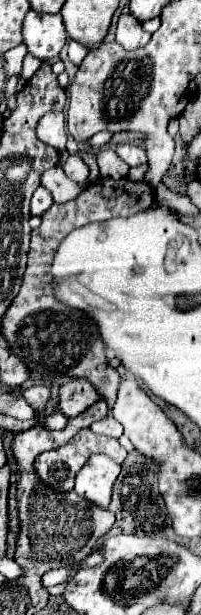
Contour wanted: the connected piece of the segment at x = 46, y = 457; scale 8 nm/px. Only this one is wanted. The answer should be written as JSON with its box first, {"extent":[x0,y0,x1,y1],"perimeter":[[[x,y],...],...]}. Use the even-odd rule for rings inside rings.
{"extent":[35,429,127,491],"perimeter":[[[81,429],[77,433],[77,437],[73,437],[65,447],[55,449],[55,451],[45,451],[35,459],[35,471],[41,479],[41,483],[45,483],[47,487],[53,487],[53,491],[73,491],[73,481],[77,471],[85,465],[85,461],[95,455],[95,453],[103,453],[109,455],[115,463],[123,463],[127,457],[127,451],[119,445],[117,439],[113,437],[103,437],[103,435],[95,435],[91,429]]]}

